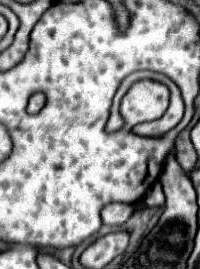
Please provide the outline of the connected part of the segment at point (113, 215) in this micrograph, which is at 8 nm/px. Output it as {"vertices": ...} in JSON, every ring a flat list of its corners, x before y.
{"vertices":[[108,204,102,210,102,222,120,228,134,212,134,204]]}

